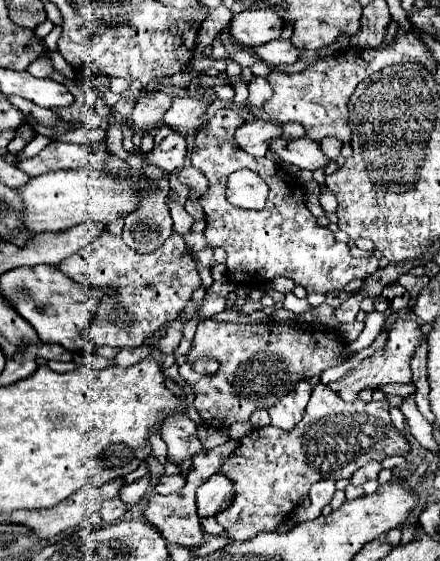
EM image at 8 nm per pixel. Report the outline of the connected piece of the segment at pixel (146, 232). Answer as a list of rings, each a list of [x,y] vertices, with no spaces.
[[[157,179],[153,183],[157,185],[157,193],[149,193],[149,197],[145,197],[145,201],[125,217],[123,241],[137,253],[159,249],[173,233],[173,221],[165,203],[169,195],[169,179]]]

